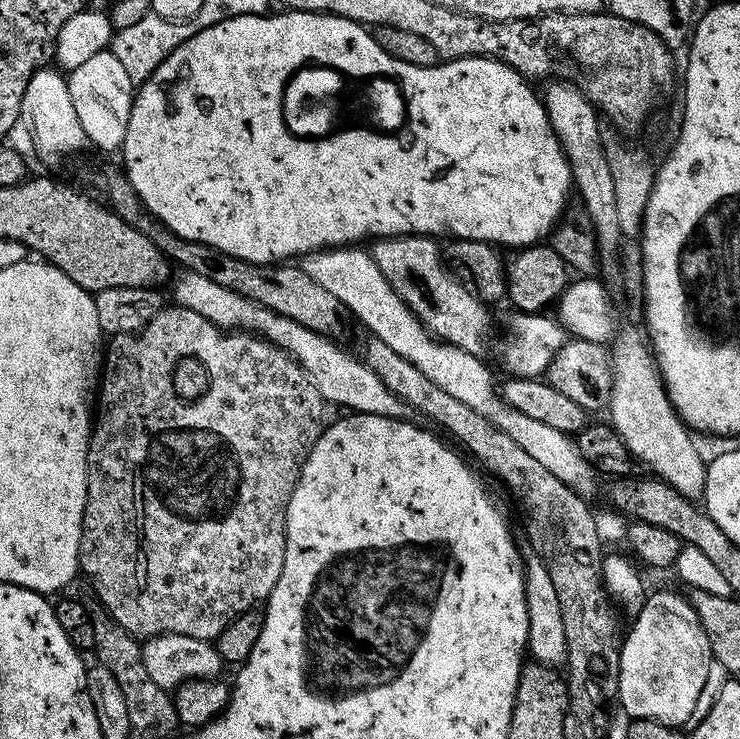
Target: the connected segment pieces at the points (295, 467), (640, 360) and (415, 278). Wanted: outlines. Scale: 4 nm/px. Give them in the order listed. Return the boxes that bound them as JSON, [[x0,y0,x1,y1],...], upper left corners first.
[[80,307,326,642],[606,332,707,499],[370,236,492,353]]

